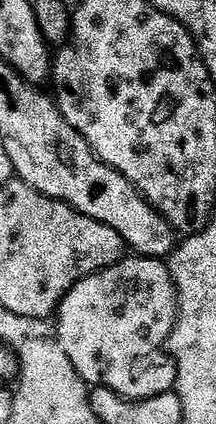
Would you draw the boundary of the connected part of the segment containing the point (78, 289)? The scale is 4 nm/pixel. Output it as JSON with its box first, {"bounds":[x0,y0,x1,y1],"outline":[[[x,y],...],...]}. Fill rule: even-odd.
{"bounds":[54,258,176,401],"outline":[[[125,258],[80,280],[66,293],[54,316],[54,336],[85,385],[108,387],[127,401],[140,401],[171,393],[176,385],[176,366],[164,349],[175,324],[176,288],[167,265],[156,258]]]}

